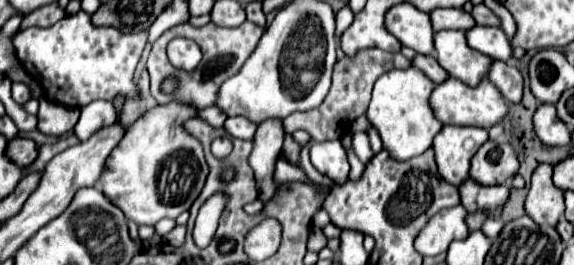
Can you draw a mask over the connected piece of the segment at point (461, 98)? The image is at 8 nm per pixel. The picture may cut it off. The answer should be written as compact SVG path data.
M449 78L447 82L441 82L433 88L433 94L429 98L429 104L433 106L435 116L443 124L453 124L453 126L479 126L479 128L491 128L493 124L501 122L503 116L507 114L507 104L503 94L487 80L479 82L479 86L471 88L455 78Z

